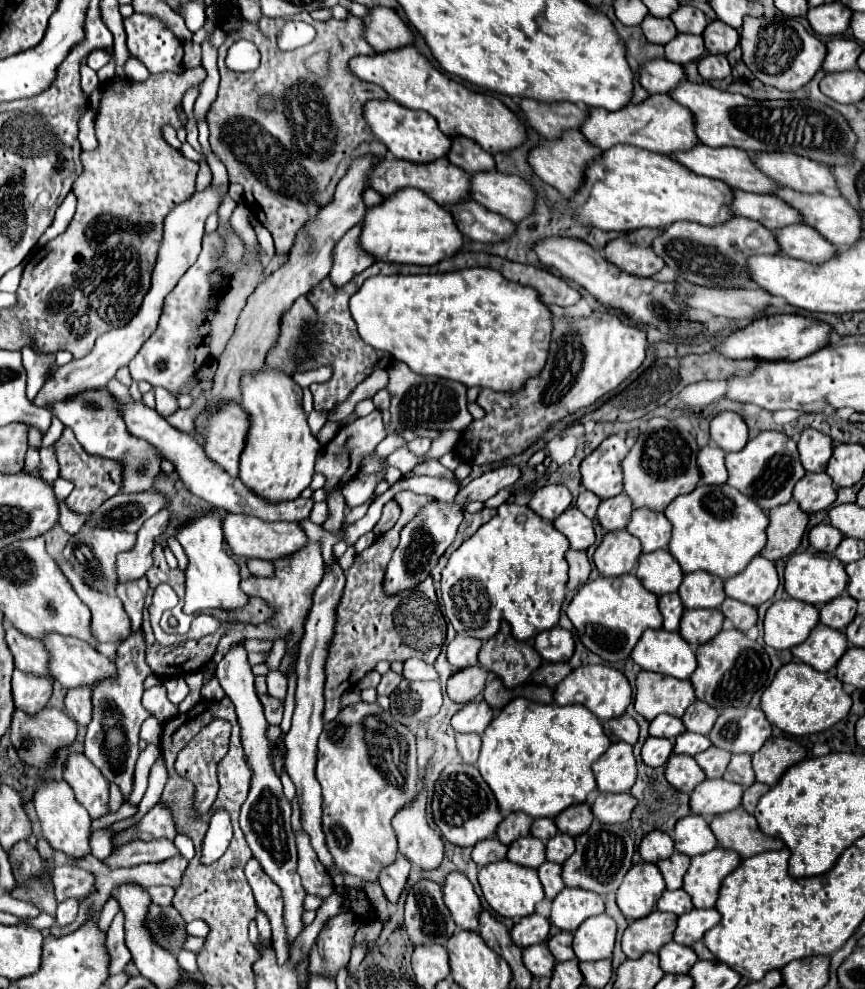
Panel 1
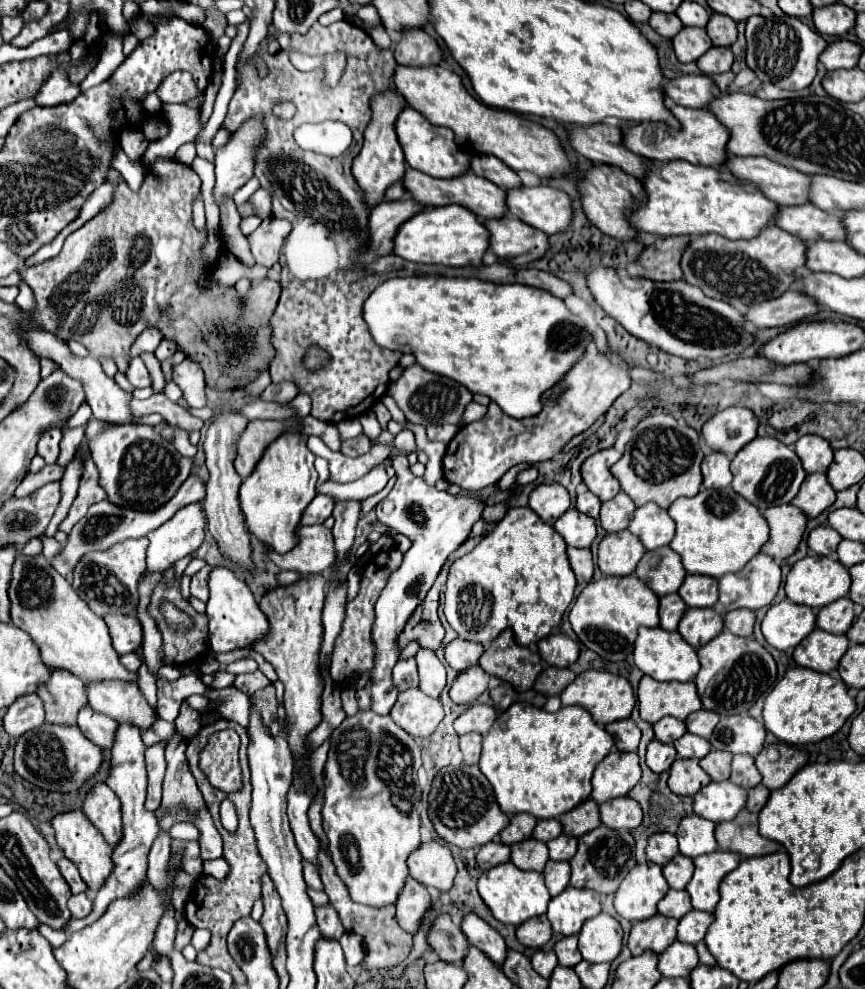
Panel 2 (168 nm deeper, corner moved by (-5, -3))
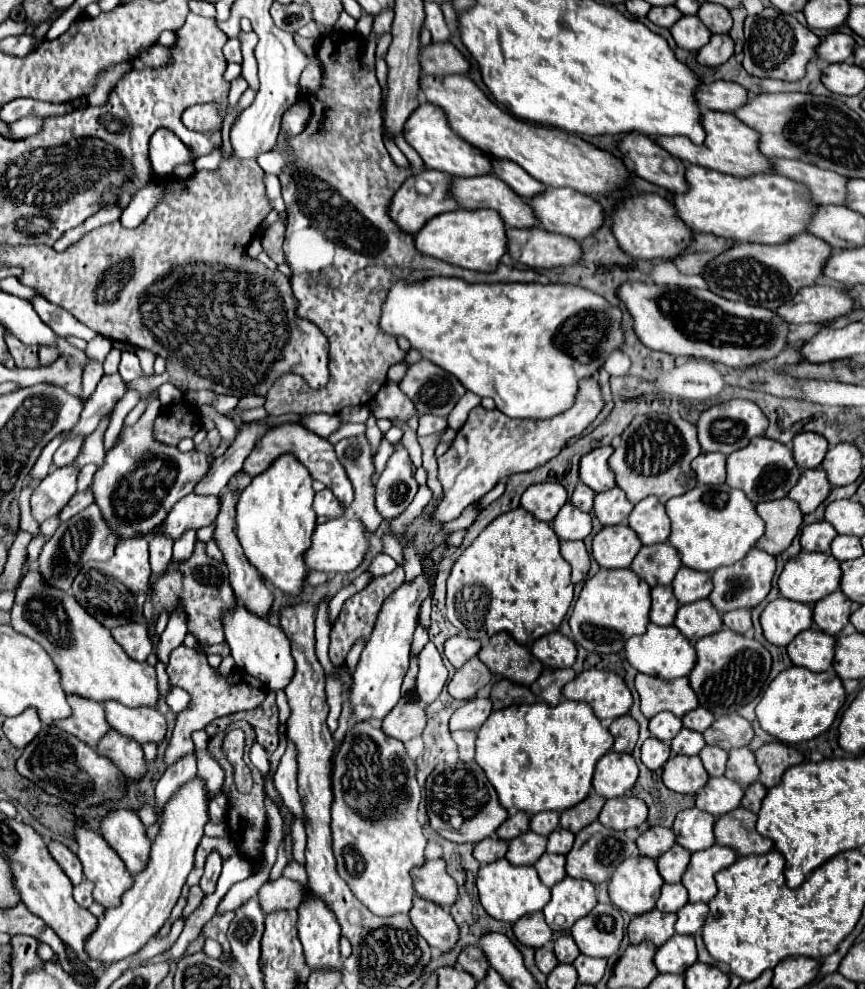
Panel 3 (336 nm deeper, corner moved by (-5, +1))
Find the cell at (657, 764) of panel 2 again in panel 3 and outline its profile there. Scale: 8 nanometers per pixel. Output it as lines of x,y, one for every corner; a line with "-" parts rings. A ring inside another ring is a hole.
648,737
648,739
642,743
642,763
644,763
650,771
660,769
668,759
670,759
670,745
658,741
656,737

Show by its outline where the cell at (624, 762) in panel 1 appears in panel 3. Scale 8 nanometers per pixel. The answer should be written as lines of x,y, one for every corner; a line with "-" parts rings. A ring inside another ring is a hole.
606,753
598,763
592,779
594,791
604,799
614,799
626,795
638,779
638,765
632,755
626,753

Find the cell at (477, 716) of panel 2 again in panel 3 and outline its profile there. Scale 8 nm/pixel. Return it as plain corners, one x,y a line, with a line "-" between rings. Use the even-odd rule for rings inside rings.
470,699
460,709
454,711
450,717
450,731
458,729
480,729
482,723
492,713
492,701
490,699

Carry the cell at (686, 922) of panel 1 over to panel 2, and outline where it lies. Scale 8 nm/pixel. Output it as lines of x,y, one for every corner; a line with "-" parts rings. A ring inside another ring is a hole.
692,909
690,913
686,913
680,919
680,925
678,925
678,941
696,945
698,941
704,939
710,923
712,923
712,913

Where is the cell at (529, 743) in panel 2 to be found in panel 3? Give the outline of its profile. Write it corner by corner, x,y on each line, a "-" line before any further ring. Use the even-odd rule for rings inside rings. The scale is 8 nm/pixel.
560,701
556,707
546,703
510,705
502,711
492,711
486,723
478,731
476,763
484,769
488,781
494,785
504,809
516,807
528,815
540,811
564,811
580,803
592,789
592,773
596,761
612,749
614,737
594,717
590,705
580,701

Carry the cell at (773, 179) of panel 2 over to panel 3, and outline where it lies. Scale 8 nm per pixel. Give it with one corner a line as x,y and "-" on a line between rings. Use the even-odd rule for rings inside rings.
774,159
774,171
790,177
798,183
808,185
810,197
816,205
844,205
846,203
846,181
838,173
830,173
828,169
818,169
816,165
792,159

